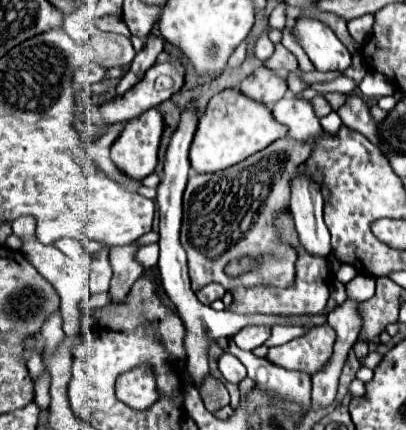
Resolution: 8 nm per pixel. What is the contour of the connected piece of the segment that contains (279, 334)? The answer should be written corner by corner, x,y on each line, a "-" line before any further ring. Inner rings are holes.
274,326
272,328
272,334
270,338
264,342
268,348
272,346
280,346
280,344
286,344
288,340
296,338
296,336
302,336
308,328
300,328
300,326

